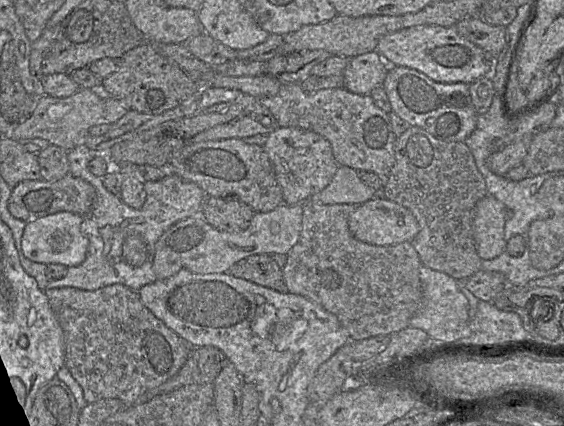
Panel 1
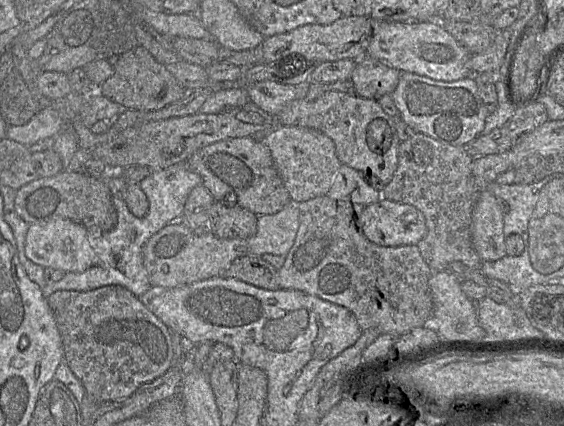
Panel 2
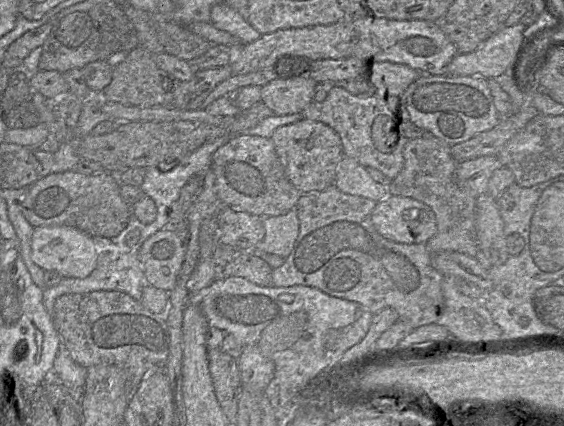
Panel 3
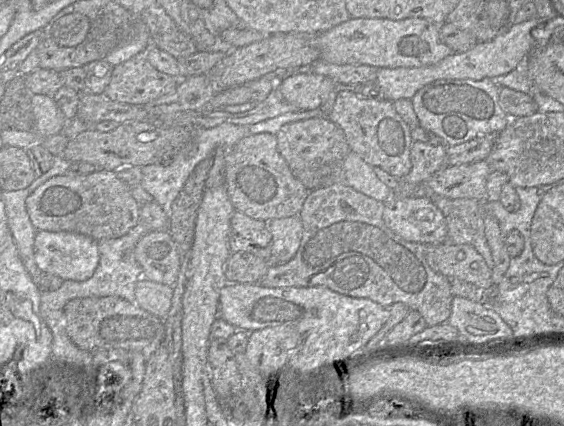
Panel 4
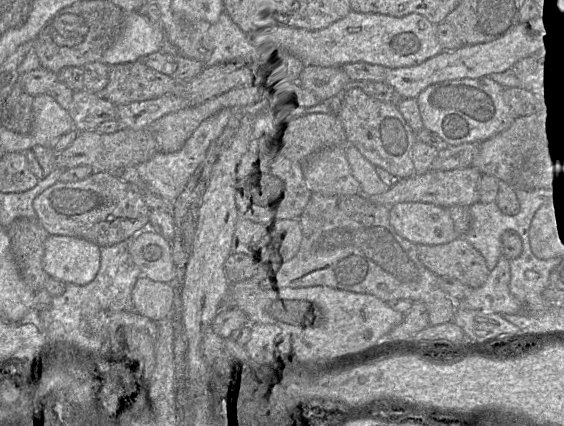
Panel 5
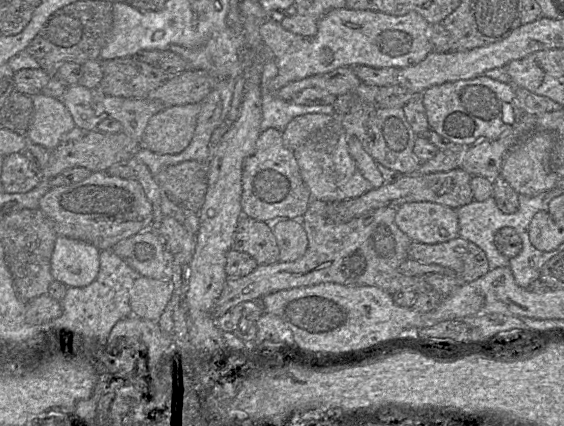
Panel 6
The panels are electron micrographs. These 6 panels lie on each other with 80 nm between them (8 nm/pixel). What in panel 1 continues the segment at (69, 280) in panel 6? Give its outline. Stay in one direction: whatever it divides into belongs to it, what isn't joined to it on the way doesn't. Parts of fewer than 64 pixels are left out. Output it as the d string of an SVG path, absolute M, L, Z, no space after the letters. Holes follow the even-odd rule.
M58 212L26 223L21 248L24 256L32 262L49 265L78 266L87 256L89 241L82 232L84 217L72 212Z

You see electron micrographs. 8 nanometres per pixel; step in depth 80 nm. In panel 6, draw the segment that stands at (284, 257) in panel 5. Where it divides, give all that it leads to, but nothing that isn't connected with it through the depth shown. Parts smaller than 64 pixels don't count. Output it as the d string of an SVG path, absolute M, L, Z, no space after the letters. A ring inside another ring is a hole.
M301 219L274 222L272 231L279 247L279 261L292 262L305 254L308 237Z

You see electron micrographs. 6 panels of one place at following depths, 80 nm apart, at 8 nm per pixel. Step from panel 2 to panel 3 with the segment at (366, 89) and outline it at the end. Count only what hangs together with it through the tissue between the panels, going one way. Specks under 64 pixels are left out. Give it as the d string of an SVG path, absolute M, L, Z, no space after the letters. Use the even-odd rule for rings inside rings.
M390 62L367 64L366 78L375 88L375 95L386 100L389 96L400 97L407 87L422 73L407 65Z

